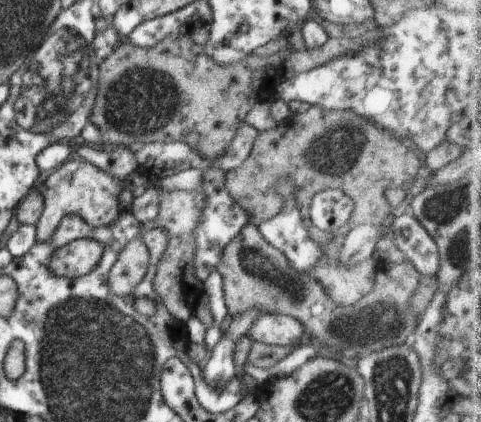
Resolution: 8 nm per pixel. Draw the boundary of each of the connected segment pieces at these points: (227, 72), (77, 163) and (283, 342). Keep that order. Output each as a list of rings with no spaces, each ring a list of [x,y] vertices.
[[[187,31],[162,38],[162,41],[158,42],[158,45],[152,46],[150,49],[133,46],[129,41],[119,42],[116,46],[116,50],[113,50],[107,59],[99,64],[100,78],[98,79],[98,94],[96,96],[96,102],[94,102],[93,114],[90,114],[90,121],[96,124],[98,130],[101,130],[101,142],[106,146],[114,145],[116,142],[119,142],[125,147],[136,148],[146,146],[146,143],[154,142],[186,142],[190,148],[194,148],[196,152],[199,152],[202,158],[210,158],[210,160],[212,160],[212,158],[218,158],[218,155],[224,156],[224,154],[228,152],[232,140],[234,140],[234,134],[238,132],[238,128],[245,122],[248,112],[254,107],[255,103],[262,98],[263,86],[266,84],[272,85],[272,90],[274,90],[274,88],[277,89],[282,82],[283,66],[286,62],[286,58],[292,53],[292,49],[290,45],[288,45],[286,49],[282,48],[278,53],[270,56],[263,56],[255,52],[246,56],[246,58],[242,58],[242,60],[236,62],[236,64],[216,64],[216,62],[206,54],[205,46],[194,44],[194,41]]]
[[[73,156],[65,164],[62,164],[58,170],[47,174],[48,180],[44,183],[42,196],[44,196],[44,210],[42,212],[42,242],[50,242],[55,237],[52,236],[68,214],[80,216],[86,224],[92,228],[100,226],[110,226],[118,220],[120,216],[120,192],[122,188],[122,178],[112,178],[112,174],[106,170],[100,170],[90,162]]]
[[[266,313],[258,316],[247,336],[251,342],[297,349],[303,340],[304,328],[296,318],[286,314]]]

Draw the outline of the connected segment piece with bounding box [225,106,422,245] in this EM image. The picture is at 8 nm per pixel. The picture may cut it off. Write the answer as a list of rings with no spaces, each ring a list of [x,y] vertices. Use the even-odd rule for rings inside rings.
[[[310,106],[302,114],[278,123],[276,128],[258,131],[246,161],[226,172],[225,186],[230,198],[246,210],[250,223],[257,226],[280,212],[282,201],[276,193],[276,182],[287,176],[297,187],[300,215],[306,231],[312,240],[322,245],[336,235],[345,237],[356,226],[388,224],[390,206],[385,191],[402,187],[405,182],[411,183],[421,163],[418,152],[411,145],[352,110],[328,111],[320,106]],[[331,184],[342,184],[346,194],[342,190],[325,190]]]

